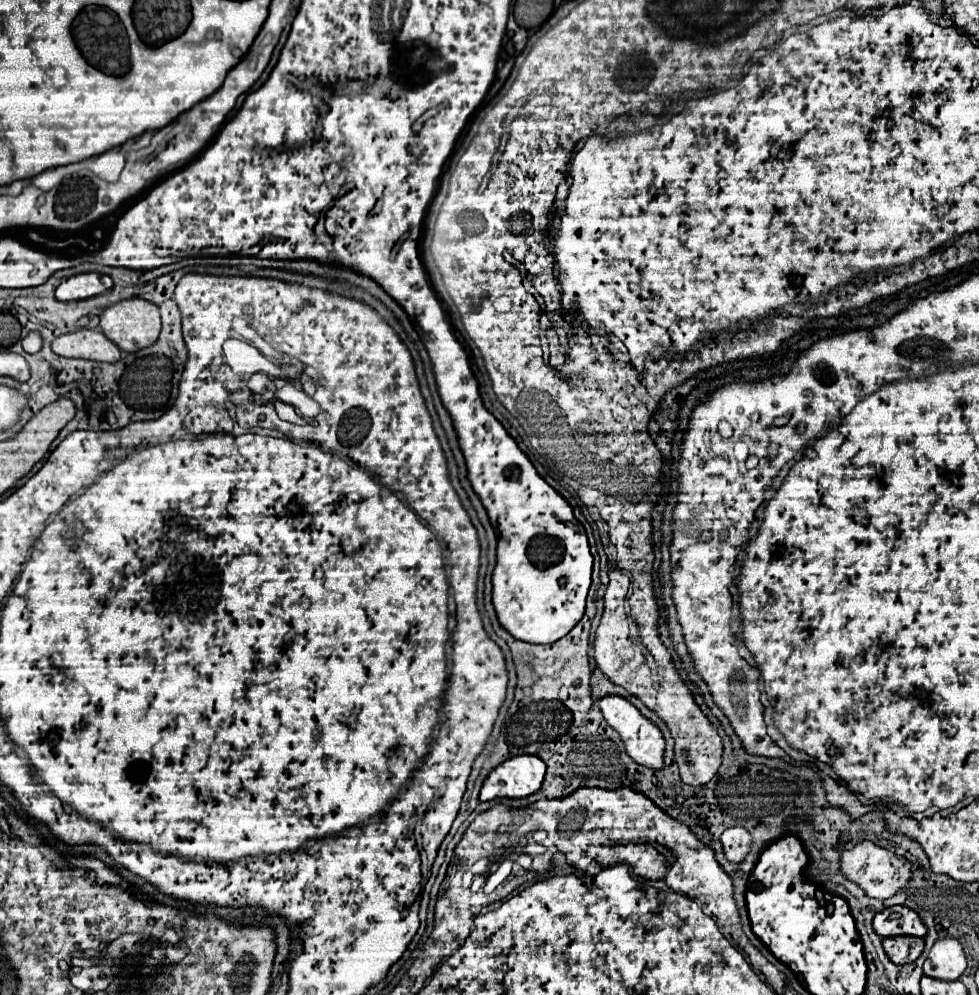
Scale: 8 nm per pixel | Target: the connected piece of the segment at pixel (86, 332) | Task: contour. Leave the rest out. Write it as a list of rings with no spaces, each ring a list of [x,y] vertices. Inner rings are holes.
[[[78,329],[64,333],[52,341],[52,351],[62,357],[82,357],[92,361],[114,363],[120,359],[120,349],[98,329]]]

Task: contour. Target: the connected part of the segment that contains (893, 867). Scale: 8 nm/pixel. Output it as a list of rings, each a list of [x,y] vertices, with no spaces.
[[[862,841],[856,847],[852,847],[850,851],[844,851],[840,861],[842,861],[842,873],[850,881],[858,883],[864,889],[864,893],[874,899],[890,899],[900,889],[904,889],[912,877],[912,863],[908,859],[898,857],[896,853],[892,853],[884,847],[878,847],[872,841]]]

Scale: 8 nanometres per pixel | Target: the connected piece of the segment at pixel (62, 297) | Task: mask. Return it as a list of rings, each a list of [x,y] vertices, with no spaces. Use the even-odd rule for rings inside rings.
[[[78,273],[68,279],[62,279],[56,287],[56,299],[58,301],[78,301],[88,299],[98,293],[104,293],[112,287],[112,279],[108,275],[100,273]]]

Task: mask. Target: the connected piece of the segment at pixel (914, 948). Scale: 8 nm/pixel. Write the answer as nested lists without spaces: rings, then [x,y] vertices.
[[[886,937],[884,941],[884,951],[890,957],[892,963],[896,965],[906,965],[912,963],[924,949],[924,939],[920,937]]]

